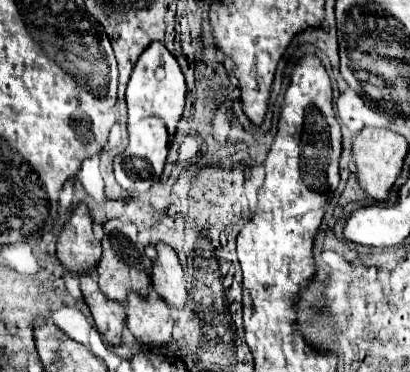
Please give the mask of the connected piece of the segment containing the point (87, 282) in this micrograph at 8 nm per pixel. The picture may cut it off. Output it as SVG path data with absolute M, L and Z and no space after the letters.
M83 271L77 277L79 277L79 285L83 291L85 303L89 305L91 315L95 319L97 331L103 335L105 343L119 345L121 337L123 337L123 329L125 329L125 307L119 301L109 301L101 293L101 289L91 273Z

